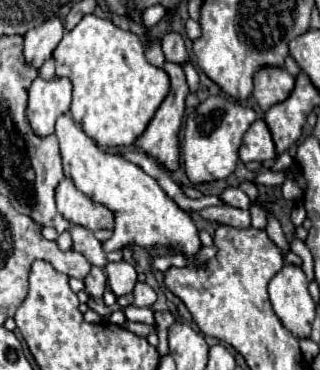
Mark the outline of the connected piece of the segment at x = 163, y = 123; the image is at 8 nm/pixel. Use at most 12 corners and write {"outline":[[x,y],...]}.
{"outline":[[166,61],[172,81],[144,135],[144,153],[178,167],[178,129],[190,93],[178,63]]}

